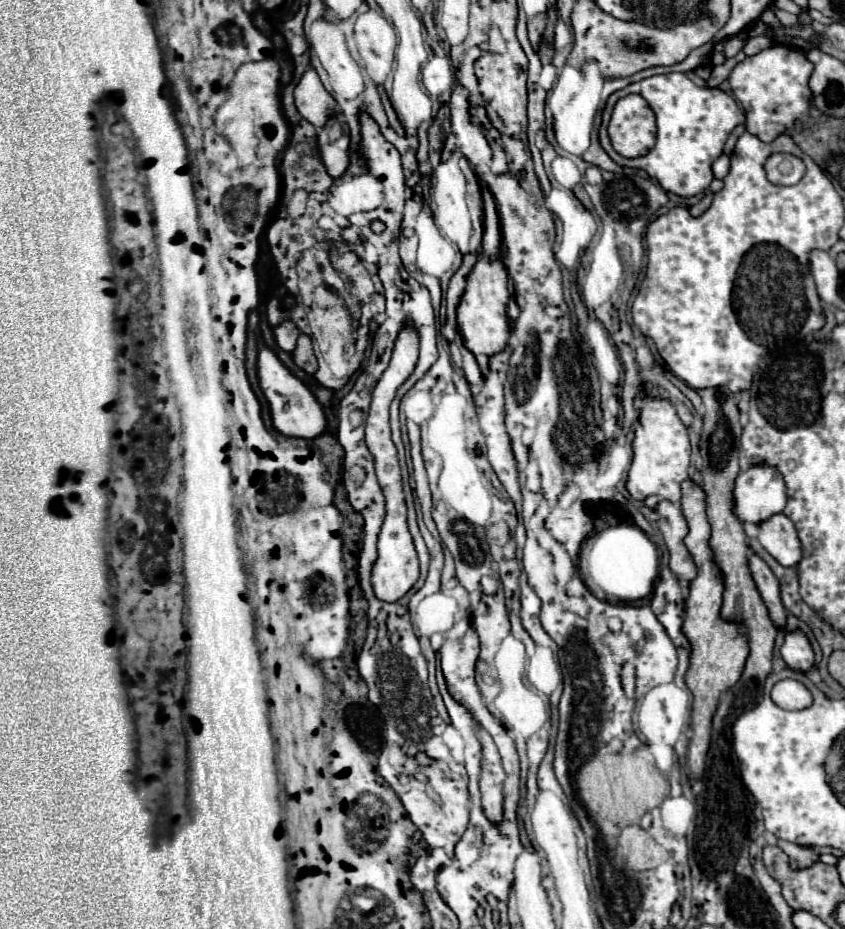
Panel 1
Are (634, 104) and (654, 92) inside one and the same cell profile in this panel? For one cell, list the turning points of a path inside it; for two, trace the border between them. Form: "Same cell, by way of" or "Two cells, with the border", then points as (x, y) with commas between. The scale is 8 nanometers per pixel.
Two cells, with the border (656, 138), (657, 124), (655, 122), (655, 113), (651, 110), (646, 99), (641, 95), (631, 94), (623, 96), (618, 101)

